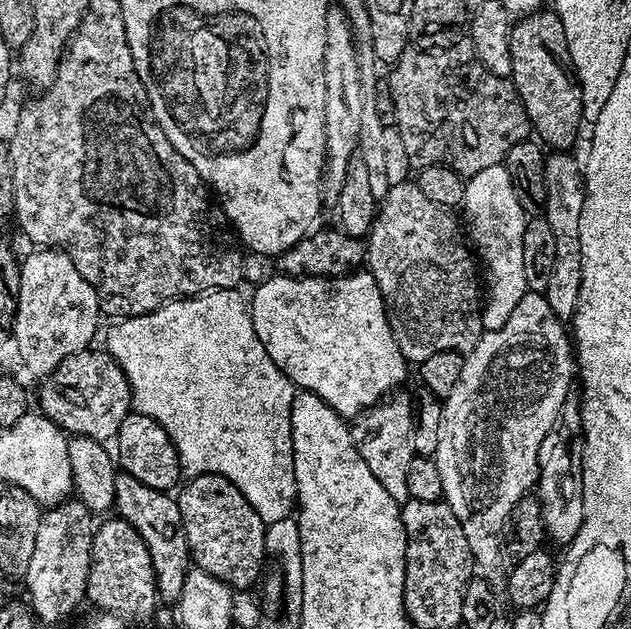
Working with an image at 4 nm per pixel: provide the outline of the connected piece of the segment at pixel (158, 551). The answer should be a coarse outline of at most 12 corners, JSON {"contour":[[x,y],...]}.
{"contour":[[121,471],[115,511],[138,530],[156,595],[176,602],[190,553],[176,496]]}

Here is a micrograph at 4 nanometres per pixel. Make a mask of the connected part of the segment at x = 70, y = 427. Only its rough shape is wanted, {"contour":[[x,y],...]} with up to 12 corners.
{"contour":[[107,350],[43,377],[39,411],[72,436],[111,441],[132,387]]}

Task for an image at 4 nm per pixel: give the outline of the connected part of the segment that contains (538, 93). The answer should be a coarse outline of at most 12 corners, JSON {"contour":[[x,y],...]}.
{"contour":[[555,11],[512,25],[512,85],[532,132],[568,150],[582,90]]}

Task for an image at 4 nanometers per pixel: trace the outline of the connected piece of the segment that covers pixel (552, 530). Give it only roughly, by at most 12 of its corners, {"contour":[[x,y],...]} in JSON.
{"contour":[[579,395],[538,450],[547,539],[567,546],[584,521]]}

